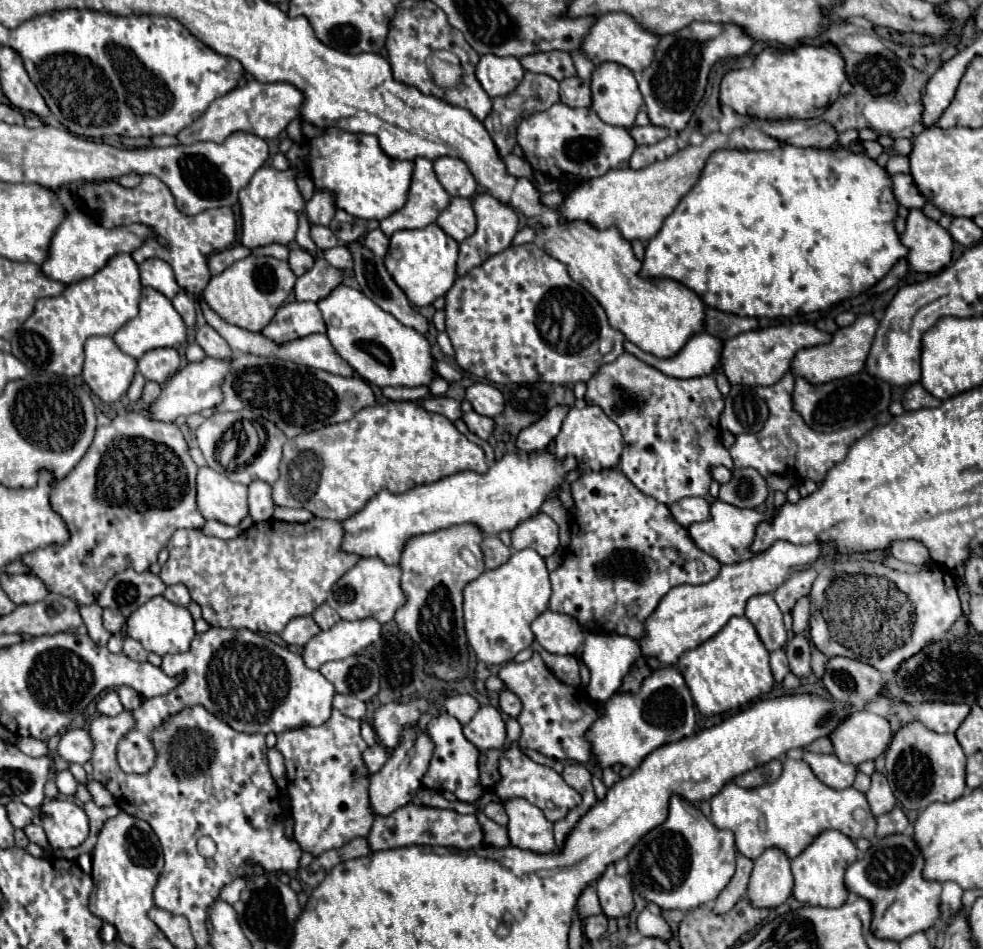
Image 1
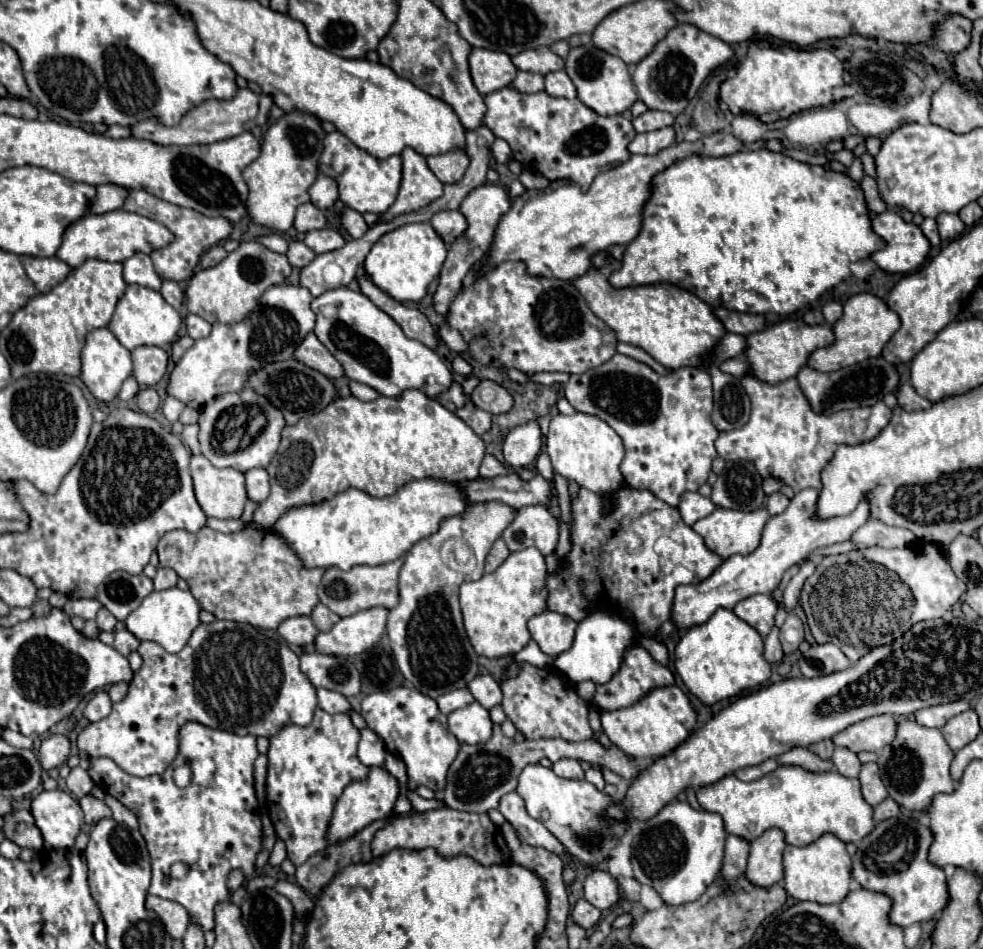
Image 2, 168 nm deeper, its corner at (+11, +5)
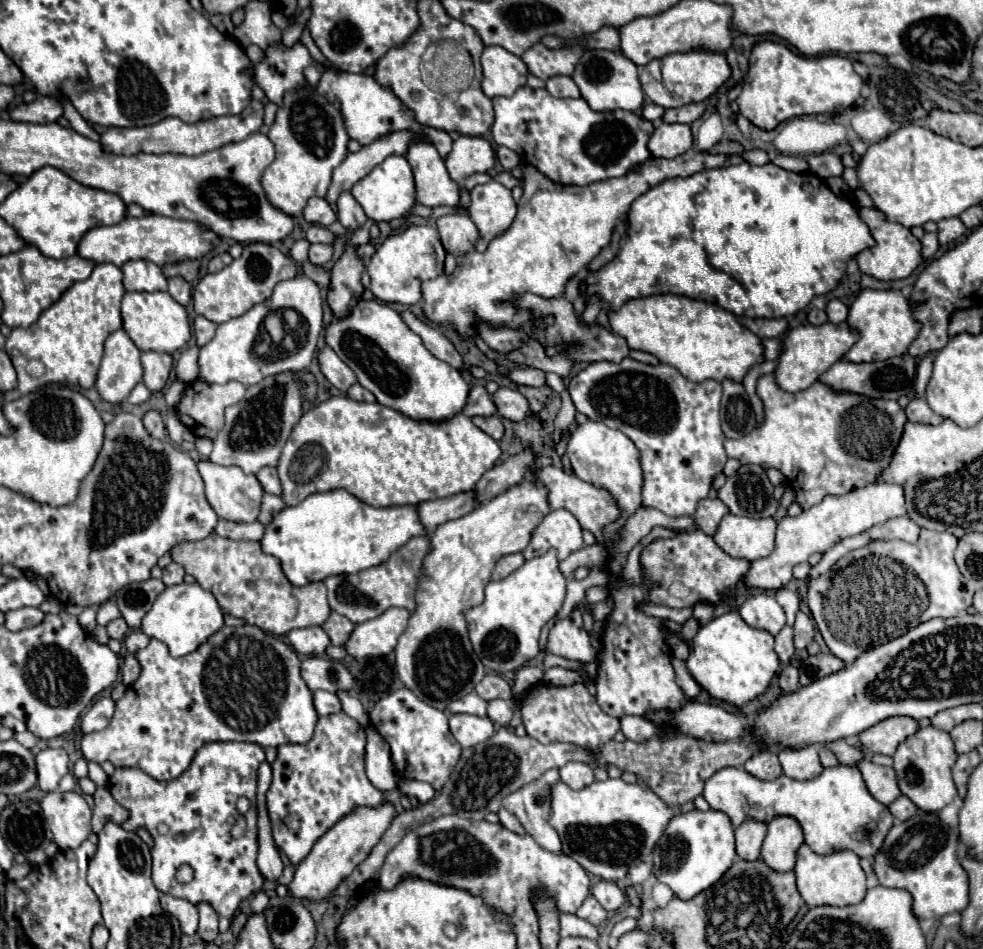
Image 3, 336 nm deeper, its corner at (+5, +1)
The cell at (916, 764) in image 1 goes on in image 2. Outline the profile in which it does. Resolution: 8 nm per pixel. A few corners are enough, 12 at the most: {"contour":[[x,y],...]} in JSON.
{"contour":[[898,724],[878,766],[890,798],[926,810],[954,790],[940,730]]}

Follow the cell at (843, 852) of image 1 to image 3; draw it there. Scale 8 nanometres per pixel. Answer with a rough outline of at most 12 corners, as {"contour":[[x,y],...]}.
{"contour":[[798,850],[808,906],[852,906],[866,876],[852,850]]}

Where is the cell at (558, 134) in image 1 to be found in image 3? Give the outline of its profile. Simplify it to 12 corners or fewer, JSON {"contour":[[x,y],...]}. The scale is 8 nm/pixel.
{"contour":[[522,86],[494,142],[588,186],[650,158],[654,124]]}

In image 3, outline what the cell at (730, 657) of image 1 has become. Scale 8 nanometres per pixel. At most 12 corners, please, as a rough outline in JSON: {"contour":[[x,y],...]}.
{"contour":[[736,610],[700,626],[686,666],[742,706],[780,668],[774,636]]}

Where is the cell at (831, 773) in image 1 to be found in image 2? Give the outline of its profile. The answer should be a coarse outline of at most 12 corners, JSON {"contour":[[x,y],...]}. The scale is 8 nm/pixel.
{"contour":[[792,748],[778,756],[784,766],[826,772],[832,762],[818,758],[808,748]]}

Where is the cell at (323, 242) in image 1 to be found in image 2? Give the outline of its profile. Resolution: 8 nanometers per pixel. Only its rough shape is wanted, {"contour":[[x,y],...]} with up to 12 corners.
{"contour":[[312,202],[298,208],[294,228],[310,232],[324,228],[326,216]]}

